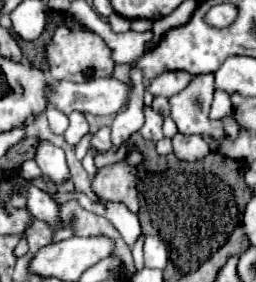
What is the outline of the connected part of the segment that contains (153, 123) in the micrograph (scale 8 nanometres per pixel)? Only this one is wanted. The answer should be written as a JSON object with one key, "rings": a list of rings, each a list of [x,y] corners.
{"rings":[[[144,105],[144,118],[144,125],[139,131],[142,137],[154,142],[161,140],[164,137],[162,116],[156,113],[151,107]]]}

